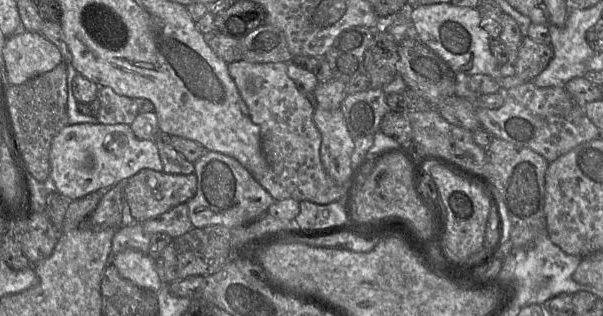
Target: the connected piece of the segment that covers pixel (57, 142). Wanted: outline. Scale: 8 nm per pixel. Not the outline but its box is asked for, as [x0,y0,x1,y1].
[50,124,163,201]

